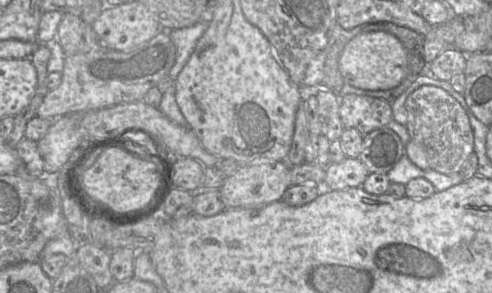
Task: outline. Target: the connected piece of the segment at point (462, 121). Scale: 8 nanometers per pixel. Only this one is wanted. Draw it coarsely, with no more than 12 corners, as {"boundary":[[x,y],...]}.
{"boundary":[[423,85],[405,109],[430,169],[459,173],[474,132],[459,102]]}

